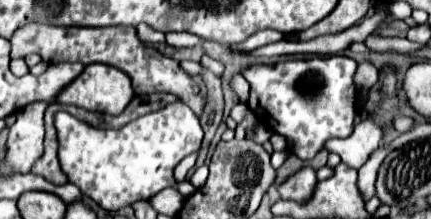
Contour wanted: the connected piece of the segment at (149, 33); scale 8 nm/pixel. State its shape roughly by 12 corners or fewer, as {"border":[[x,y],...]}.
{"border":[[138,24],[138,38],[144,44],[164,43],[164,34]]}

